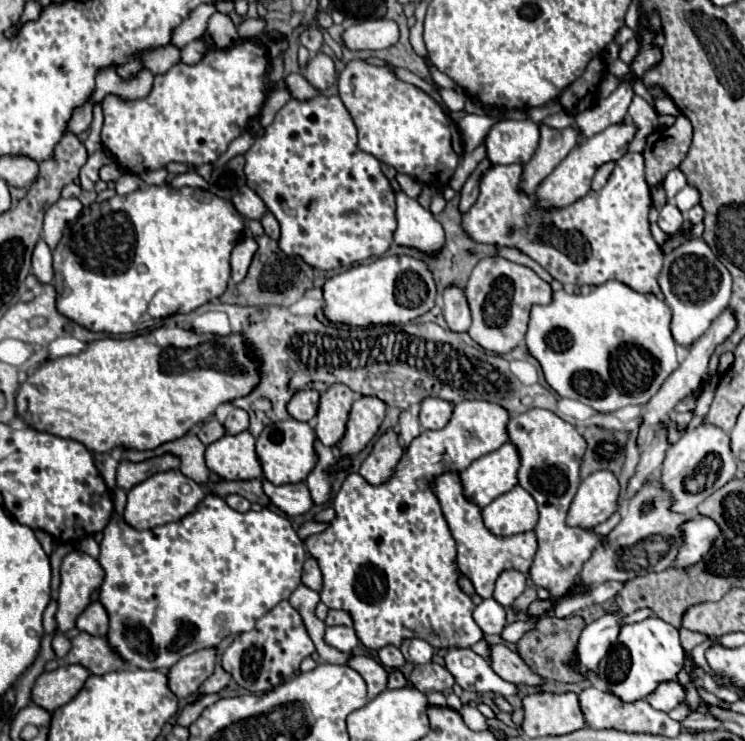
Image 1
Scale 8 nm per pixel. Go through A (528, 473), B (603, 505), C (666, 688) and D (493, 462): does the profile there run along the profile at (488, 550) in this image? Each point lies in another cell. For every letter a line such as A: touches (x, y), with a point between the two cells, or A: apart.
A: touches (535, 552)
B: apart
C: apart
D: touches (465, 493)

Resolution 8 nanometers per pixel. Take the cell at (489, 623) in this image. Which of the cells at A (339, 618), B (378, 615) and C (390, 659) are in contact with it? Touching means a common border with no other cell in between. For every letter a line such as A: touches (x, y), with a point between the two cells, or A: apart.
A: apart
B: touches (477, 623)
C: apart

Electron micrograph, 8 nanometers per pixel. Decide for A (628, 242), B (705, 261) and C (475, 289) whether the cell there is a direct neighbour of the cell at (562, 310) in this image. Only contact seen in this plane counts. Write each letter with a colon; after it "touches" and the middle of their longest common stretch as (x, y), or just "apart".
A: touches (629, 286)
B: touches (669, 325)
C: touches (529, 314)

